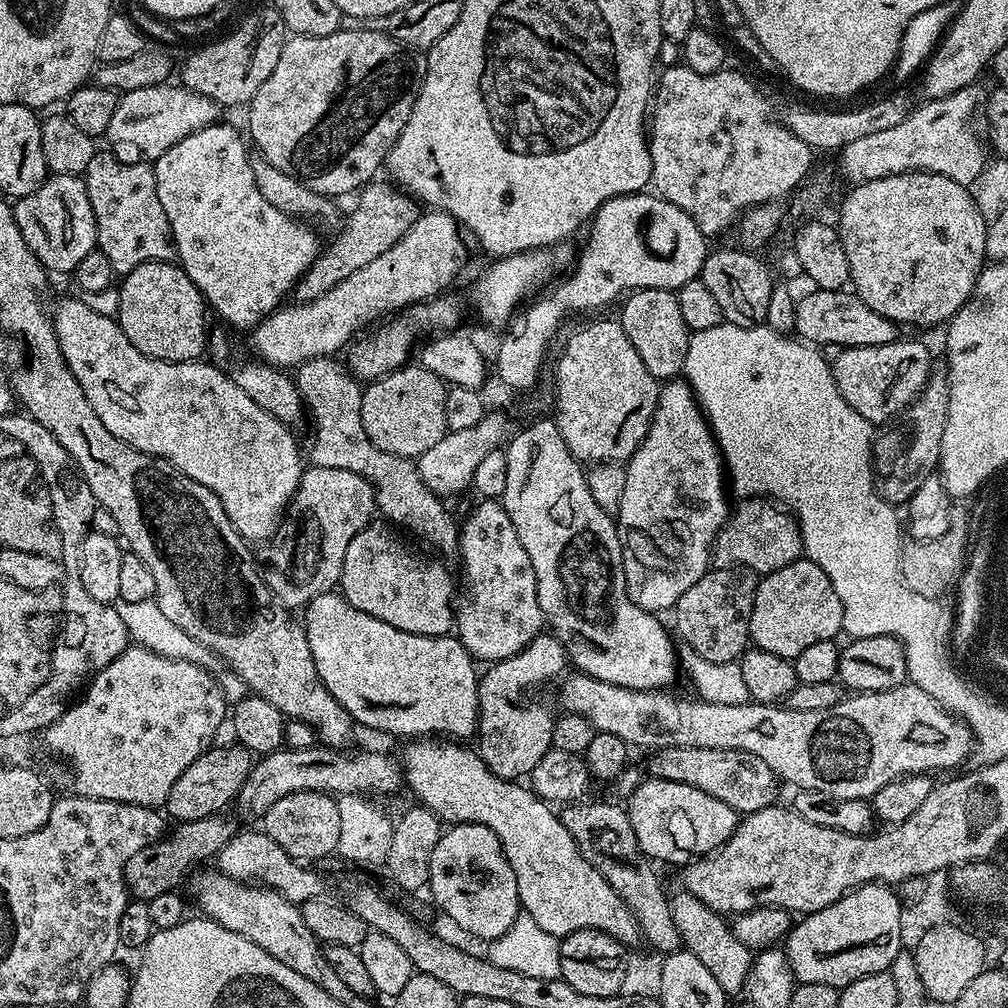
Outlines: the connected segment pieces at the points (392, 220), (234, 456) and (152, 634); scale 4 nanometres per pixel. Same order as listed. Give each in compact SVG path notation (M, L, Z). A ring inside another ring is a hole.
M392 182L376 183L369 183L359 193L360 201L349 216L347 213L336 241L321 251L296 283L294 296L299 303L305 304L314 298L322 298L322 294L326 294L326 290L334 290L334 286L342 282L342 278L350 278L354 270L362 270L362 266L374 262L378 254L386 254L386 250L390 250L390 246L394 246L394 242L398 242L398 238L402 238L406 230L410 230L410 226L414 226L414 222L421 216L417 201L409 193Z
M79 298L62 301L57 308L54 308L51 318L52 328L58 338L60 353L66 366L70 368L70 374L74 374L74 378L78 378L78 386L82 386L82 394L86 394L86 402L90 402L90 406L94 406L94 414L98 414L102 426L106 426L106 430L110 430L110 434L114 434L114 438L118 438L123 444L128 444L132 448L137 448L139 452L145 452L147 456L160 457L166 463L173 464L182 474L186 474L186 478L206 486L206 490L210 490L222 502L222 506L226 510L226 518L230 518L230 522L238 530L238 534L245 540L268 542L277 535L288 502L296 493L302 471L302 463L300 464L302 448L296 445L296 440L292 437L293 429L289 425L278 422L278 418L274 418L274 414L266 414L266 410L262 410L262 406L258 406L258 402L254 402L254 398L250 398L250 394L246 394L246 390L241 390L233 382L231 375L225 369L224 372L220 369L223 367L212 362L204 364L205 362L200 360L155 360L150 358L139 352L130 342L130 338L126 338L126 334L122 334L119 323L113 317L97 314Z
M155 599L147 600L146 602L120 600L115 605L115 609L118 618L122 618L129 637L139 647L149 648L154 654L162 654L166 658L185 660L186 662L192 662L194 666L202 666L220 681L225 693L233 701L245 699L245 684L241 682L235 670L228 667L217 652L211 652L206 646L202 646L202 642L198 642L198 638L190 638L190 634L186 634L186 630L174 626L174 622L170 622L170 618L166 618L166 614L162 614L162 610L156 604Z

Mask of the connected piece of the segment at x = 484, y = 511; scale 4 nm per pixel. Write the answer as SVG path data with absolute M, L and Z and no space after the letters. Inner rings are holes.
M484 498L459 525L458 557L464 579L464 597L454 604L454 632L477 661L495 662L518 654L546 624L534 578L530 554L518 542L518 530L510 522L503 503Z

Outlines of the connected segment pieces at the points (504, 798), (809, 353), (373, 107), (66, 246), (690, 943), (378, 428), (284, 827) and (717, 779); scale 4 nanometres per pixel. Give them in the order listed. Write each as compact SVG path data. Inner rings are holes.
M416 738L405 744L408 745L404 748L402 771L407 787L412 787L413 794L420 799L417 801L449 825L481 824L494 830L514 870L521 909L528 912L530 918L534 918L534 922L546 930L546 934L563 938L583 928L593 928L612 935L625 946L631 946L635 940L641 939L640 928L626 902L622 902L622 898L614 894L614 886L610 886L610 882L606 882L606 878L602 878L602 874L590 866L588 859L578 850L570 830L566 830L553 805L547 800L541 800L531 787L524 785L523 788L523 783L498 778L485 766L479 751L472 749L471 752L464 748L468 746L463 743L448 738Z
M727 322L718 326L710 326L710 330L698 330L691 333L688 338L688 349L686 350L686 362L684 363L683 379L691 386L692 394L700 404L700 409L704 411L704 417L708 419L708 424L712 428L712 435L716 437L716 444L720 447L720 455L724 457L726 469L726 480L731 491L737 492L740 498L767 498L777 505L783 506L791 512L800 526L800 542L802 552L809 560L813 560L830 578L834 586L834 591L838 593L838 598L842 598L844 607L843 631L849 632L847 635L852 638L870 638L871 636L893 636L895 640L900 640L906 654L906 666L916 664L922 657L930 655L930 644L939 641L947 645L954 630L948 627L948 615L940 611L940 608L928 600L920 599L920 594L914 594L904 585L904 580L900 576L900 528L902 532L902 520L896 517L897 509L889 504L887 500L880 497L876 490L874 479L874 469L872 466L872 445L874 443L874 425L846 398L842 398L842 390L838 390L838 382L834 382L832 365L822 358L819 347L813 346L799 338L783 332L776 332L767 326L757 326L754 328L743 328L737 324Z
M368 26L356 27L360 28L345 27L329 36L293 35L291 38L285 39L284 49L278 58L278 66L274 66L270 78L266 78L266 82L262 82L262 86L258 86L258 94L254 94L254 98L246 108L248 132L252 135L252 140L256 143L257 150L260 151L257 153L262 159L270 162L270 166L282 170L282 174L290 174L290 178L302 182L302 186L306 186L311 192L317 192L329 198L341 198L340 196L346 195L347 192L354 191L353 193L355 193L357 190L363 189L375 177L372 175L379 168L381 171L385 167L388 151L394 146L394 142L398 142L398 138L410 118L410 110L414 110L414 102L418 98L422 82L426 78L426 59L419 51L400 44L394 38L384 35L383 31L371 32L370 29L364 28Z
M49 175L34 194L19 197L12 213L26 246L40 259L49 273L75 273L78 262L96 248L96 219L90 206L88 191L80 176Z
M687 890L672 892L670 903L674 914L674 926L678 926L680 943L714 978L718 978L718 986L726 994L739 994L744 989L744 983L751 972L753 964L752 950L743 946L738 938L734 937L731 925L721 913L711 912L698 898L694 898ZM725 920L725 922L723 921Z
M405 366L380 380L371 381L362 394L362 430L366 430L366 438L370 438L370 442L378 446L378 450L386 450L395 456L419 458L426 454L426 450L442 442L442 438L449 431L446 422L448 390L449 385L430 374L430 370L419 366Z
M295 792L294 794L286 794L286 798L278 798L278 802L274 802L274 806L270 806L270 810L264 813L262 830L267 836L274 838L274 842L278 842L278 846L282 846L282 850L286 850L286 854L290 854L292 859L301 862L320 860L323 856L333 855L337 851L338 838L341 833L339 806L337 801L326 792Z
M662 748L649 762L648 768L653 777L662 780L682 782L710 794L718 802L726 802L738 814L757 812L771 808L777 803L777 776L770 766L746 750L714 750L713 748Z

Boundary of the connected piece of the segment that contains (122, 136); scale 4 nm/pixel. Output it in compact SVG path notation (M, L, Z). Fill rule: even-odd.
M176 82L130 90L119 97L110 119L106 141L112 147L109 148L111 155L122 162L139 164L142 157L145 161L155 162L159 156L166 154L166 150L170 150L170 146L182 142L182 138L217 123L221 119L220 112L221 105Z

